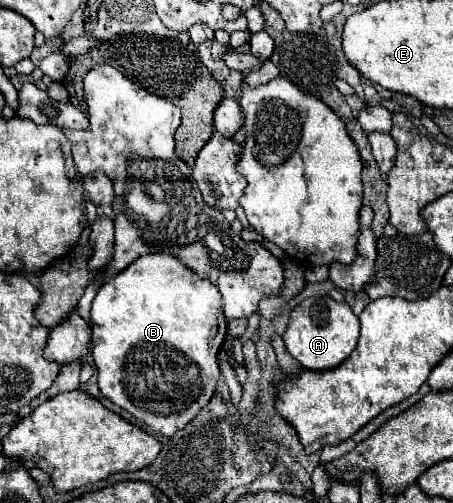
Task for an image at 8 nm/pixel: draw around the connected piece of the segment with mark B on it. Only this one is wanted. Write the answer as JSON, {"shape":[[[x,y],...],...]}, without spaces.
{"shape":[[[145,254],[97,290],[91,318],[91,352],[99,372],[99,388],[113,404],[165,436],[173,436],[209,404],[221,376],[217,356],[227,336],[223,300],[213,282],[199,278],[173,254]]]}

